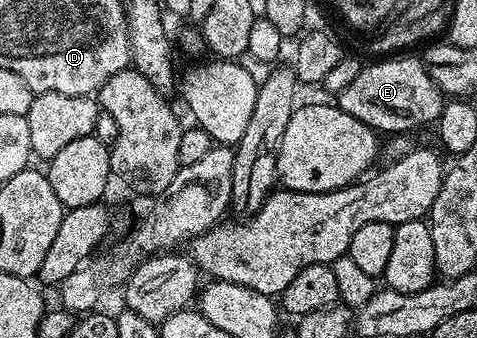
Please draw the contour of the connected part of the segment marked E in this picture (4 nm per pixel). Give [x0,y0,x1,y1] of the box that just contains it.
[335,53,446,133]

